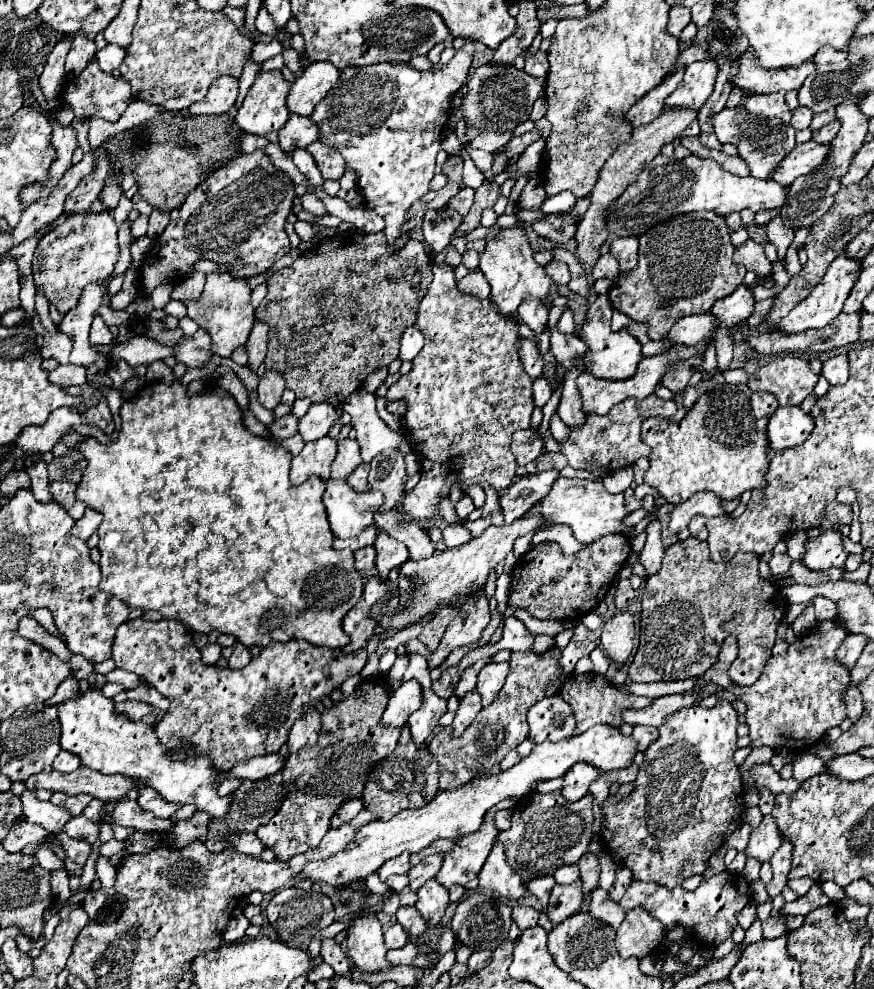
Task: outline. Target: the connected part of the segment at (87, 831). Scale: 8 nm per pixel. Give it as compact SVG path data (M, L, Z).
M84 815L72 817L72 819L64 825L64 831L66 831L68 837L86 837L86 841L88 841L90 845L94 845L96 839L98 839L98 825L92 823L92 821L88 821Z

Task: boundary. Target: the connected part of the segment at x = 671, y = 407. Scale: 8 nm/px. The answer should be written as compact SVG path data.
M650 395L648 399L624 399L608 411L608 415L586 415L586 423L570 429L570 437L566 441L558 441L560 451L566 455L568 465L574 469L584 469L596 475L596 479L604 479L608 473L634 465L640 457L650 455L650 447L640 439L640 425L648 417L672 417L676 413L674 401L664 401L658 395Z

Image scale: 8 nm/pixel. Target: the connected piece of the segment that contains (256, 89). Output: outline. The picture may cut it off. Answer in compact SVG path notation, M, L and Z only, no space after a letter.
M262 71L236 113L236 125L254 135L280 131L290 115L286 107L288 91L290 85L280 71Z

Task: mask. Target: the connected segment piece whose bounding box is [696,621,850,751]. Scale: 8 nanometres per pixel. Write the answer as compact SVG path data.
M818 621L814 629L798 635L796 643L790 645L786 655L774 655L766 664L762 677L752 687L740 687L728 679L728 667L738 655L736 635L722 643L720 657L704 677L698 679L696 689L702 691L706 685L714 685L722 691L736 693L746 703L746 724L749 727L750 747L772 747L772 749L810 749L818 745L830 727L838 727L846 719L846 707L842 693L850 681L850 671L834 659L836 649L846 637L836 621Z

